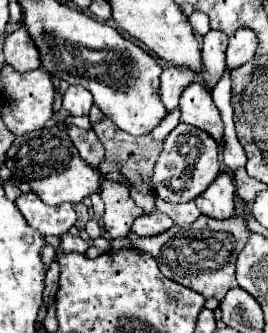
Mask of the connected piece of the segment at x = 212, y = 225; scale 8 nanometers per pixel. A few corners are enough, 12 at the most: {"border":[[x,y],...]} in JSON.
{"border":[[200,215],[158,237],[128,237],[164,277],[206,299],[236,283],[250,237],[236,217]]}

